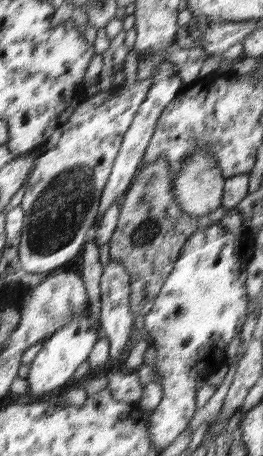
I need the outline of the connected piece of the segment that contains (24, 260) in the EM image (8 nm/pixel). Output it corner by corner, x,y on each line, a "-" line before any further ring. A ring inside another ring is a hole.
148,77
129,86
112,88
109,93
99,91
81,102
59,128
62,137
57,146
36,159
34,169
27,177
27,189
20,204
25,213
18,247
20,269
31,274
51,273
51,269
71,261
83,249
85,235
93,223
95,213
99,213
99,197
101,197
103,185
107,183
107,179
110,179
109,173
112,173
115,157
119,157
117,151
120,151
123,146
123,138
129,126
139,113
144,99
148,97
153,80

